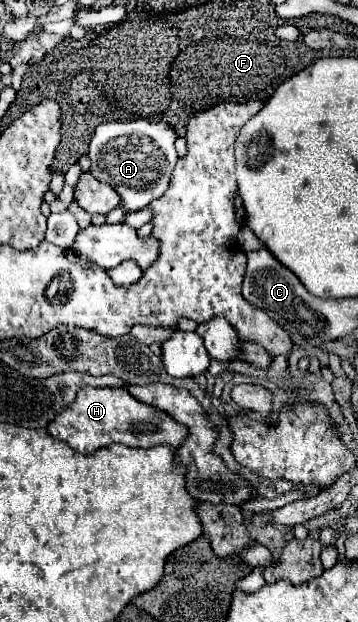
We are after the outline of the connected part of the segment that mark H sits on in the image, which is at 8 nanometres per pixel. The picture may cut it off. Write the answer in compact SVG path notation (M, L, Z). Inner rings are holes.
M83 388L79 390L75 402L71 402L71 406L65 406L63 412L55 416L55 420L47 426L47 432L55 440L69 444L73 450L81 454L93 454L95 450L109 446L113 442L141 446L141 448L169 444L171 450L179 452L179 448L189 438L189 428L185 424L179 424L163 410L145 406L143 402L127 394L125 388Z

